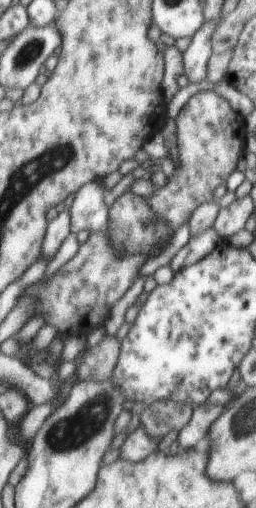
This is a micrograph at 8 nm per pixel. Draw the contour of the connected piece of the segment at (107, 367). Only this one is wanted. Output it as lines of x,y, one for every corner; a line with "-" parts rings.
106,333
98,345
86,348
79,358
76,370
80,381
102,382
102,380
111,378
118,366
118,360
120,360
122,343
123,340
118,340
116,334
108,335

